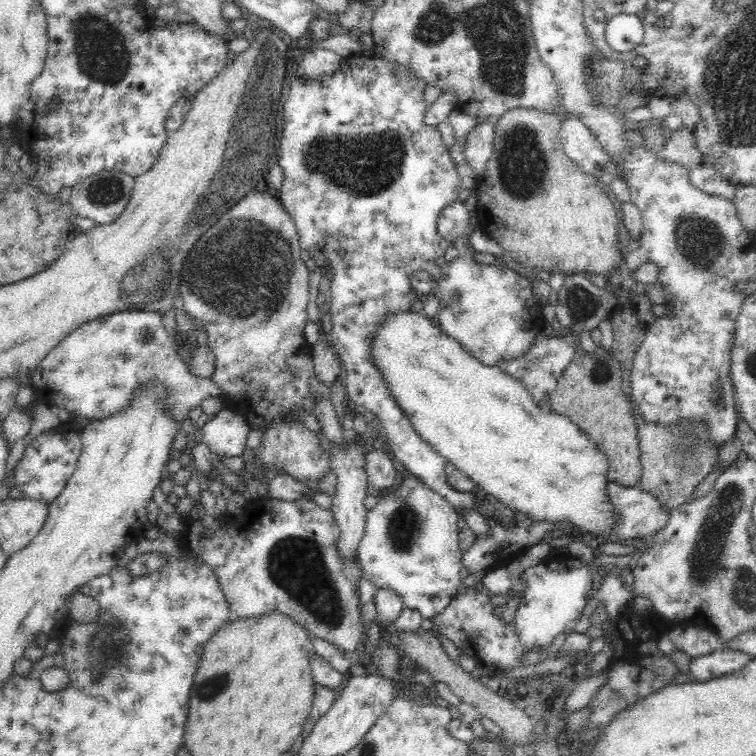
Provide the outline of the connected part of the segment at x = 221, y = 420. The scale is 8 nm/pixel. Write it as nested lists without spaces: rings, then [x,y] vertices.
[[[226,407],[211,417],[204,418],[202,442],[213,454],[221,456],[241,456],[246,448],[246,437],[250,425],[244,416]]]

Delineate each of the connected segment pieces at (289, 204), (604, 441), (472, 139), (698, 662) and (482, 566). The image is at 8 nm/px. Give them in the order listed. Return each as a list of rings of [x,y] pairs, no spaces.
[[[361,54],[344,58],[340,63],[340,66],[328,76],[320,77],[319,79],[298,79],[296,77],[291,82],[291,89],[287,100],[285,100],[282,110],[282,120],[284,121],[284,130],[282,132],[282,139],[280,139],[280,152],[277,154],[278,165],[282,167],[284,182],[282,187],[277,192],[278,200],[283,204],[283,207],[292,215],[292,220],[298,229],[298,240],[300,241],[299,247],[301,250],[302,263],[306,264],[310,273],[313,273],[316,269],[320,269],[322,274],[331,275],[331,324],[332,328],[327,338],[337,351],[341,365],[344,368],[343,373],[343,384],[346,392],[346,399],[348,404],[355,405],[364,411],[370,411],[374,416],[378,417],[380,424],[384,427],[386,432],[387,440],[386,450],[391,456],[396,456],[405,468],[418,478],[421,483],[428,486],[434,492],[437,492],[440,496],[443,496],[448,503],[450,503],[455,509],[460,510],[477,510],[476,509],[476,498],[474,492],[470,493],[459,493],[450,487],[450,483],[446,480],[447,476],[445,473],[446,460],[440,453],[436,452],[420,435],[416,432],[416,429],[410,423],[410,419],[406,417],[402,408],[397,404],[397,401],[392,397],[390,393],[390,387],[382,375],[382,371],[378,369],[374,357],[372,357],[372,340],[376,338],[376,326],[382,322],[384,316],[394,316],[396,312],[417,312],[426,318],[435,319],[440,308],[443,304],[440,302],[440,297],[437,291],[421,294],[413,289],[410,283],[410,274],[423,270],[431,274],[432,279],[436,282],[441,277],[441,268],[436,266],[436,256],[442,256],[450,243],[438,233],[437,229],[437,218],[439,214],[452,202],[459,200],[459,194],[463,190],[461,186],[460,177],[457,173],[457,168],[452,163],[449,150],[442,141],[442,136],[436,129],[425,127],[424,118],[426,103],[424,103],[424,88],[426,83],[424,79],[416,77],[416,73],[412,69],[406,71],[406,67],[398,64],[397,73],[392,69],[392,65],[380,57],[374,55],[365,57]]]
[[[602,345],[593,353],[586,353],[582,348],[576,350],[572,362],[564,369],[557,380],[555,391],[550,396],[551,411],[567,416],[608,459],[608,480],[624,487],[634,487],[640,480],[641,468],[639,438],[631,404],[622,388],[620,363],[614,359],[610,351]]]
[[[485,121],[468,132],[466,136],[464,155],[466,161],[480,175],[488,165],[491,155],[494,153],[495,124]]]
[[[721,649],[692,658],[688,675],[694,679],[692,683],[716,680],[745,668],[751,659],[746,653]]]
[[[515,511],[515,514],[517,516],[515,522],[508,528],[502,526],[496,519],[486,518],[488,525],[490,525],[488,536],[478,536],[472,546],[466,552],[463,552],[461,563],[462,566],[468,568],[469,574],[480,570],[490,571],[508,566],[530,547],[543,540],[544,536],[548,536],[551,531],[560,529],[563,524],[563,522],[532,520],[527,514],[524,515],[517,511]]]

